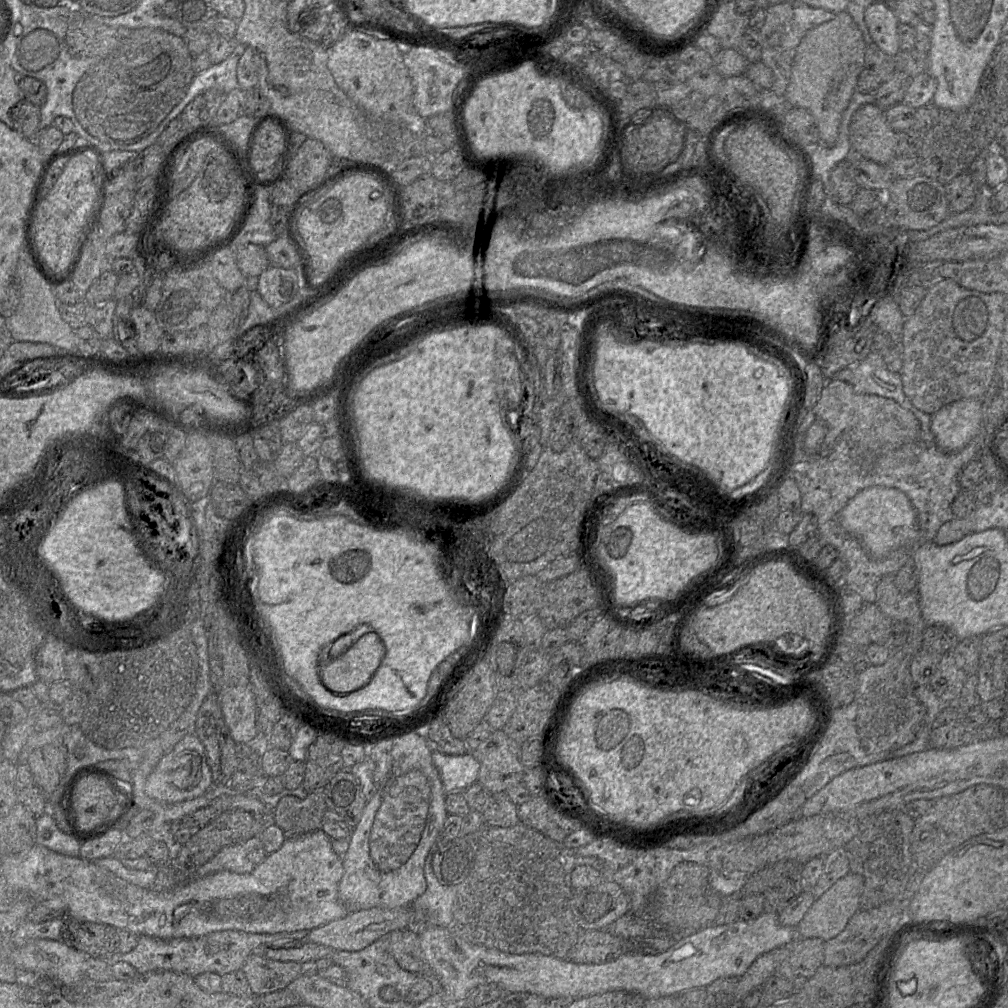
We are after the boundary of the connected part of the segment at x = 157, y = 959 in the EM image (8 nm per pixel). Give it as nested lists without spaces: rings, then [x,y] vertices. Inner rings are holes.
[[[238,930],[212,932],[200,937],[159,939],[150,936],[139,936],[136,947],[129,953],[115,952],[107,960],[110,964],[127,962],[144,975],[154,971],[171,971],[191,977],[210,972],[220,976],[240,970],[252,950],[261,944],[277,940],[307,940],[309,931],[278,932],[273,934],[248,933]]]

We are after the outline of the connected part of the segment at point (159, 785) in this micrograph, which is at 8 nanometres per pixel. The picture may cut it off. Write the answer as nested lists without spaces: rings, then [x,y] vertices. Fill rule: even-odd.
[[[195,733],[185,735],[174,748],[161,758],[145,783],[148,797],[165,803],[191,800],[213,789],[211,769],[204,745]]]

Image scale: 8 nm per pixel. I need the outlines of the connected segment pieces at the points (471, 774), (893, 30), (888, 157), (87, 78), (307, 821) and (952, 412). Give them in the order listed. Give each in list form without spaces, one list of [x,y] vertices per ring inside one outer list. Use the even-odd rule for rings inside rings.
[[[433,749],[432,760],[446,794],[462,791],[478,781],[479,762],[473,753],[448,755]]]
[[[874,1],[866,9],[864,19],[873,42],[894,57],[900,51],[897,32],[900,22],[893,10]]]
[[[864,104],[856,110],[849,140],[854,151],[877,164],[887,165],[896,157],[898,132],[890,127],[885,111],[876,104]]]
[[[154,27],[131,30],[129,37],[121,40],[110,55],[83,75],[72,96],[72,109],[82,127],[101,142],[116,146],[136,144],[154,132],[184,98],[195,76],[194,57],[182,36]]]
[[[324,788],[316,789],[304,799],[296,796],[281,798],[272,809],[272,821],[286,836],[300,835],[321,829],[326,809]]]
[[[961,399],[943,406],[931,416],[930,429],[940,450],[961,450],[983,431],[982,399]]]

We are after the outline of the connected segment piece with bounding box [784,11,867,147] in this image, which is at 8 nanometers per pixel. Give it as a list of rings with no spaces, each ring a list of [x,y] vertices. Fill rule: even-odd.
[[[842,11],[836,13],[830,21],[810,29],[795,51],[790,82],[784,96],[793,107],[800,107],[811,113],[824,146],[832,147],[836,144],[843,112],[857,90],[866,48],[861,30],[850,14]]]

